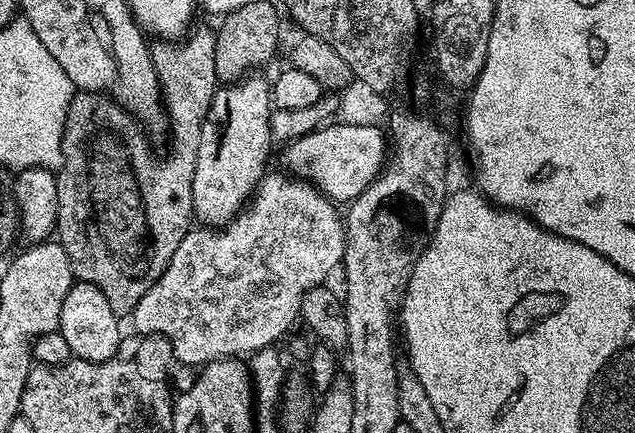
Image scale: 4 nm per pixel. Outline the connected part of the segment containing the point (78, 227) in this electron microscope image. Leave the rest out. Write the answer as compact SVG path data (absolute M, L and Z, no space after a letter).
M195 27L181 42L158 42L150 48L150 56L154 59L154 70L158 75L158 85L162 87L162 103L165 115L170 116L170 153L166 160L157 160L150 149L148 141L142 137L142 128L137 119L126 111L123 105L113 101L109 96L100 92L75 91L70 109L64 122L64 134L62 135L62 166L57 169L58 177L58 223L56 225L56 239L64 246L64 254L68 254L70 269L74 272L75 281L96 286L104 298L108 298L108 306L112 306L115 316L119 318L129 317L134 311L136 302L148 294L148 290L164 274L172 254L176 254L176 246L186 237L195 219L194 203L192 202L192 174L196 170L196 150L200 150L200 134L206 125L206 116L210 113L210 103L214 97L220 81L216 74L216 38L215 29Z

